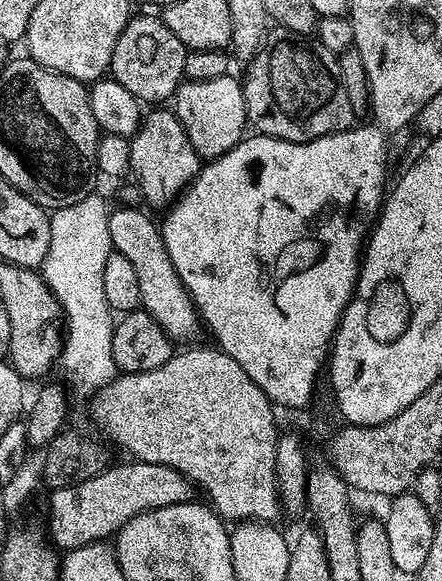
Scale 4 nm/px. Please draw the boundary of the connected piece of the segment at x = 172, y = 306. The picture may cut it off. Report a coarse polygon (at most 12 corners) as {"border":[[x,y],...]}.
{"border":[[110,211],[111,248],[134,268],[141,310],[171,340],[200,327],[159,224]]}

